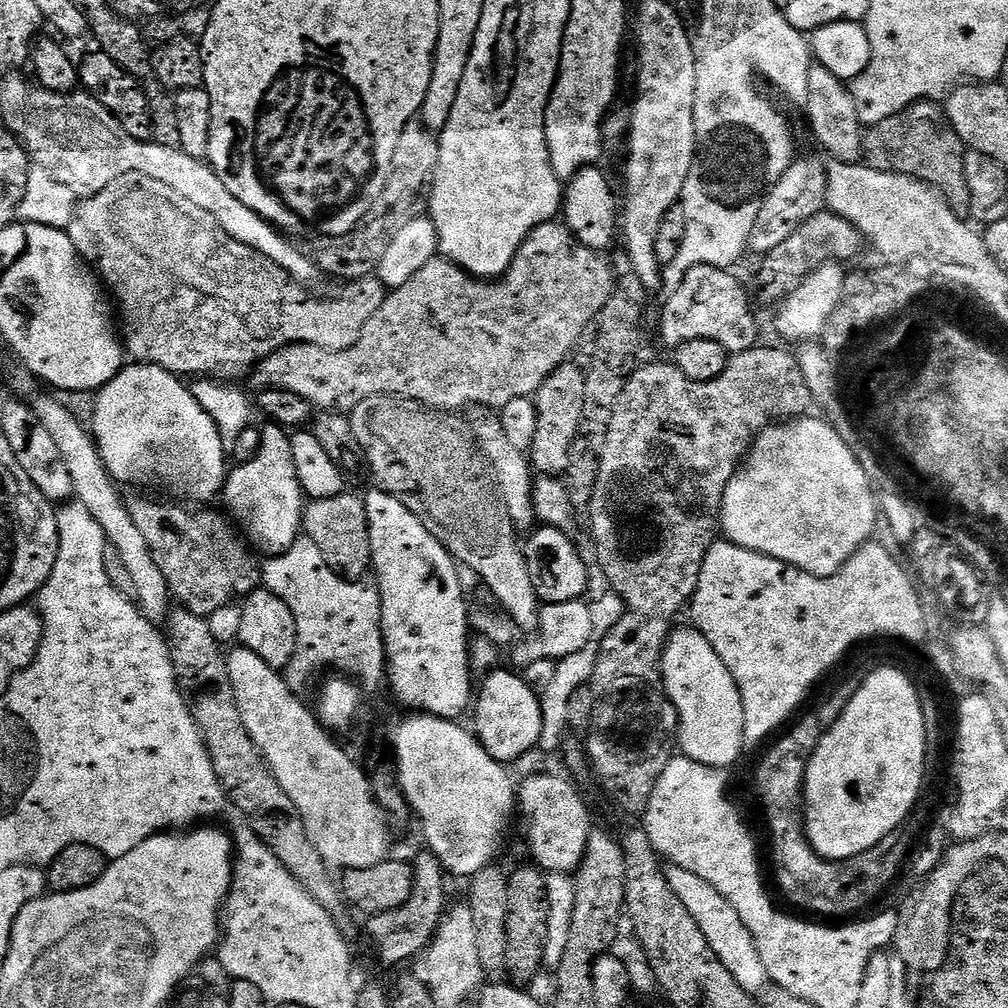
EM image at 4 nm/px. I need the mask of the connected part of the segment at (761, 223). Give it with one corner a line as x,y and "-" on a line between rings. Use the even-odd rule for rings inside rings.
798,158
793,161
792,165
787,168
786,174
771,189
764,200
762,210
759,211
758,221
755,222
754,230
751,232
749,244
753,253
756,251
760,256
767,255
779,243
786,242
802,221
809,220
814,214
825,209
826,176
827,169
814,160

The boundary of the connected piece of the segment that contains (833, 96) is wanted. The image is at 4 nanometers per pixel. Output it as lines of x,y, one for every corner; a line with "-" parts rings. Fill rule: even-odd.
813,66
808,71
807,96
808,120
812,123
812,132
816,135
817,142
832,155
831,159
835,163
859,165
864,155
866,128
858,118
858,110
855,109
855,99
849,91
849,85
834,78
830,70

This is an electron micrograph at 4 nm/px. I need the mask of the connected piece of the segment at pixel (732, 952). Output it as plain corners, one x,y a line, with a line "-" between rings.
672,866
667,869
667,874
674,894
678,894
678,898
682,898
682,906
686,906
690,914
694,914
694,922
698,922
698,930
706,934
706,942
710,942
714,954
718,954
722,966
726,966
726,970
730,970
730,974
734,974
736,981
748,992
763,993
769,983
768,971
766,966
762,966
762,958
754,946
754,938
750,930
746,930
742,918
738,918
734,906
730,906
730,902
726,902
726,898
722,898
722,894
718,894
714,886
702,882
698,874
690,874
690,870

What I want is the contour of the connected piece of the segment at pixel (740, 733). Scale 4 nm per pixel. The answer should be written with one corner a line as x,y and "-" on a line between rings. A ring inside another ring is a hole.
695,627
680,628
669,635
664,647
664,657
660,665
664,675
664,688
669,698
674,702
676,713
680,719
678,729
678,748
687,759
702,762
711,768
731,769
731,764
740,756
740,751
746,748
744,738
744,707
742,694
730,674
726,670
726,662
718,658
718,650
710,646
710,642

